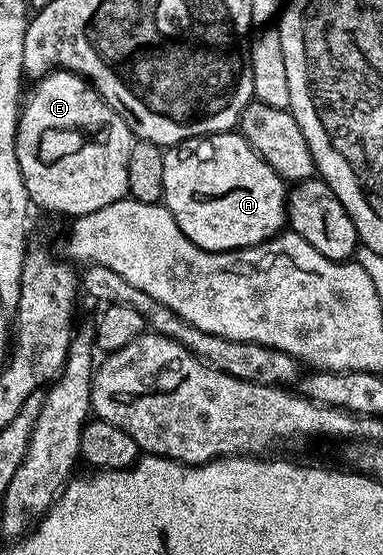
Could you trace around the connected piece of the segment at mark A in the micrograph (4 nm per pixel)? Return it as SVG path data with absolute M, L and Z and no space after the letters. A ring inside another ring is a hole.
M239 131L216 132L212 136L195 136L167 149L162 166L164 207L170 210L174 222L198 246L207 252L229 252L235 248L253 248L264 240L271 240L285 227L288 194L286 181L275 172Z

